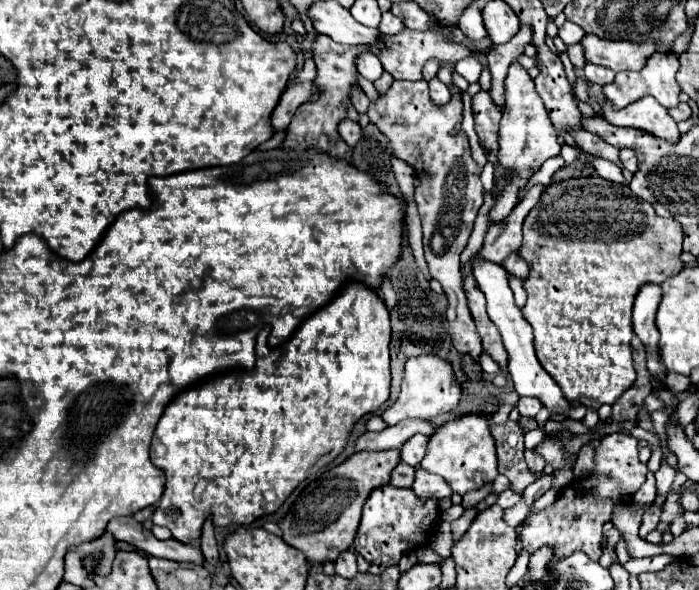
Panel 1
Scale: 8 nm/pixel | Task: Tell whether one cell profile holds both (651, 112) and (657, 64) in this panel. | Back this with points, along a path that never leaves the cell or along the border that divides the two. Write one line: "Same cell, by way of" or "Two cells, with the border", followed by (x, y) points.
Two cells, with the border (612, 107), (616, 109), (626, 108), (629, 104), (643, 99), (643, 96), (651, 95), (654, 99), (658, 100), (659, 104), (668, 109)

